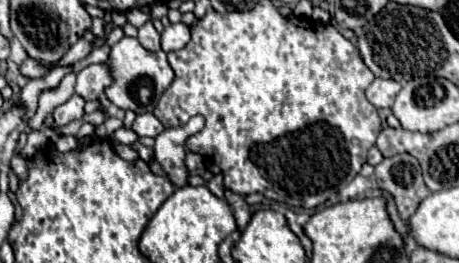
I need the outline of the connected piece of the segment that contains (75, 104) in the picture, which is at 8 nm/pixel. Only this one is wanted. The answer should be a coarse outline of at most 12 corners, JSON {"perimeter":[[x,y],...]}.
{"perimeter":[[72,95],[56,107],[52,127],[84,117],[84,99]]}

